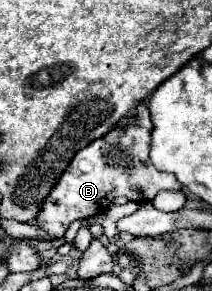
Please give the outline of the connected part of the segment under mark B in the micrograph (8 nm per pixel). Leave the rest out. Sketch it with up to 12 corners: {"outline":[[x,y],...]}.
{"outline":[[142,101],[126,127],[72,157],[38,225],[64,237],[118,195],[136,203],[180,191],[148,157]]}

